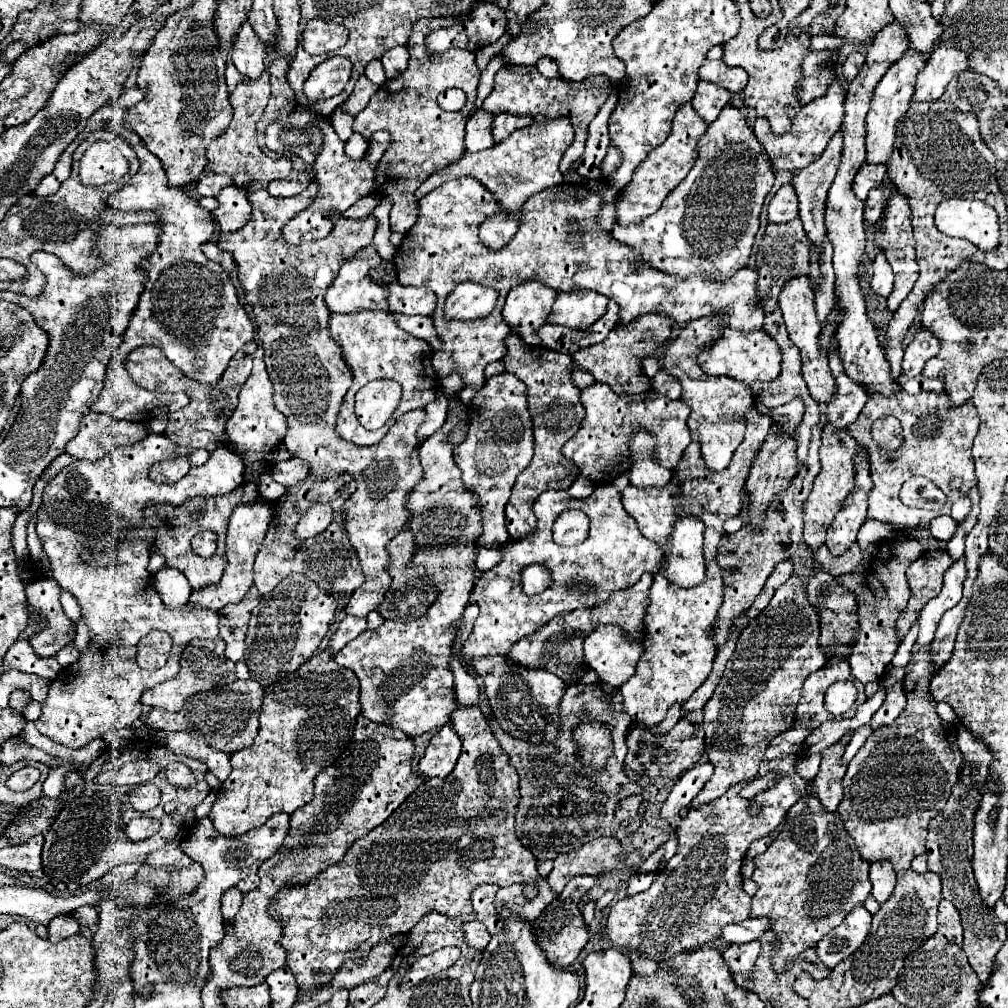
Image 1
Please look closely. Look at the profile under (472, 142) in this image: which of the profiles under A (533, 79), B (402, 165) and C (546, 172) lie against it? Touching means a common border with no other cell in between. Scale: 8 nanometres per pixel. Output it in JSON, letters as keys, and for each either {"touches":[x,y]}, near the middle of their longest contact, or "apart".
{"A":{"touches":[487,111]},"B":{"touches":[464,130]},"C":{"touches":[481,150]}}

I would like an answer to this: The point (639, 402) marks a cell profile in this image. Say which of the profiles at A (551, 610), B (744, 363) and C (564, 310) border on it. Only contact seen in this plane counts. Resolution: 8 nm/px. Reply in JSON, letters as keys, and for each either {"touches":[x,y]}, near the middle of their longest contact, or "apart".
{"A":{"touches":[603,484]},"B":"apart","C":"apart"}

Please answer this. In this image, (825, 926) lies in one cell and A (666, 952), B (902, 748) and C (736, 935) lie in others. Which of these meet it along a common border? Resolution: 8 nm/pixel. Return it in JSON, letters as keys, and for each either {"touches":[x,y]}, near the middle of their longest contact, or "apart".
{"A":{"touches":[796,801]},"B":{"touches":[851,837]},"C":{"touches":[765,916]}}

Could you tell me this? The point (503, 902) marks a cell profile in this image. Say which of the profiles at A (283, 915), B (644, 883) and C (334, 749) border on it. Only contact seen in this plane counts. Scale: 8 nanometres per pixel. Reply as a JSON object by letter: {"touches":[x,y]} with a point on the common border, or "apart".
{"A":{"touches":[524,888]},"B":"apart","C":"apart"}

